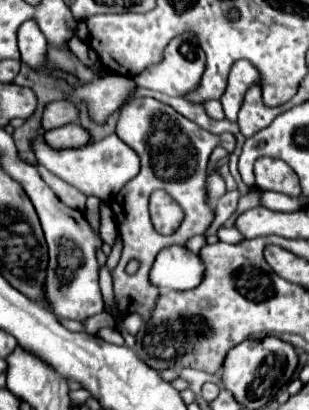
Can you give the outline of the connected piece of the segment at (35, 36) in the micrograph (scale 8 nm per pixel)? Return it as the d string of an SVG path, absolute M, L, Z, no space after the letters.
M34 19L22 23L18 31L18 47L22 53L22 61L30 67L40 67L47 53L46 37L36 25Z

